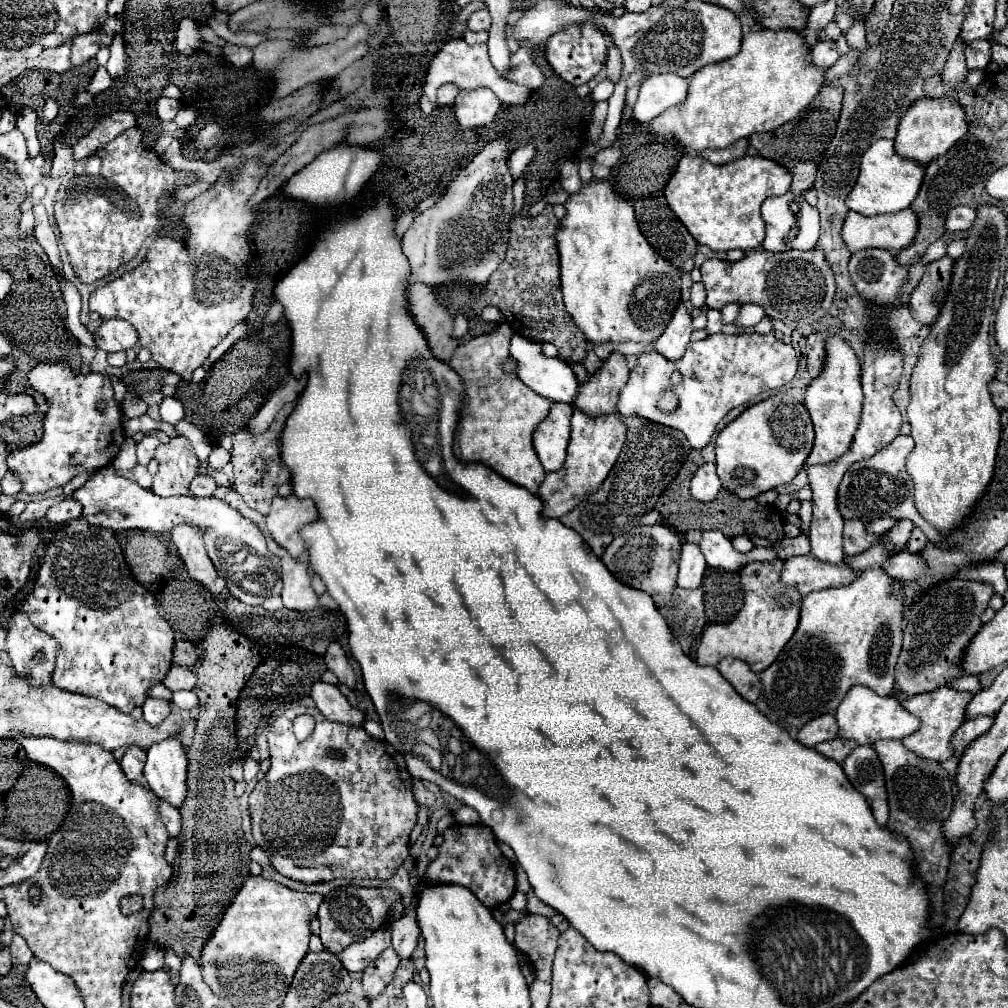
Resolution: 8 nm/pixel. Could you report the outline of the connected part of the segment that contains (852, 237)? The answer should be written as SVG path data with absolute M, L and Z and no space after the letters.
M910 208L876 216L862 216L850 210L842 226L842 238L852 254L868 248L884 248L896 252L912 242L916 230L918 218Z

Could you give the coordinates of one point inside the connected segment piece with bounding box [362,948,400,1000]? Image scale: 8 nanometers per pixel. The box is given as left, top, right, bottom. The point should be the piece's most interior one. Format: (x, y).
(376, 977)

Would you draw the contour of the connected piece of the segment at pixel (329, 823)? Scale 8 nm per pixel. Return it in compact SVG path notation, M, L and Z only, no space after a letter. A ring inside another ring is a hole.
M294 708L280 714L270 726L268 748L270 770L264 780L260 780L252 790L248 804L252 818L252 836L256 844L266 850L272 866L282 876L304 884L318 884L336 878L392 878L398 866L408 858L408 838L412 828L416 826L418 810L418 804L412 796L412 778L404 766L404 756L396 752L386 740L374 740L370 734L366 734L364 728L340 726L338 722L334 724L326 720L316 708ZM298 714L312 714L316 718L316 730L304 744L298 742L292 732L292 720ZM326 748L340 750L344 754L344 760L334 762L326 754ZM320 790L328 794L328 798L326 808L322 808L320 804L320 810L316 810L312 800L316 792L320 794ZM308 852L316 858L316 866L298 866L300 858L304 858Z

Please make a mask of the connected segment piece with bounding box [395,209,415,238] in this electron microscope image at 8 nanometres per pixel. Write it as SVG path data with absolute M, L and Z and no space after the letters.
M411 209L410 211L405 212L405 214L402 214L399 219L397 219L396 222L396 236L399 238L403 238L404 234L410 228L412 225L412 222L414 221L414 212L415 209Z

